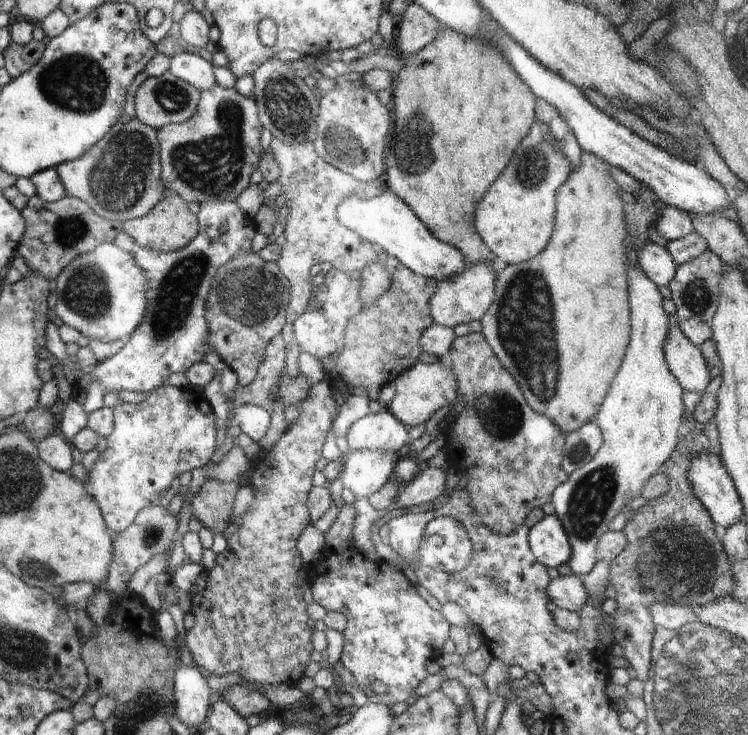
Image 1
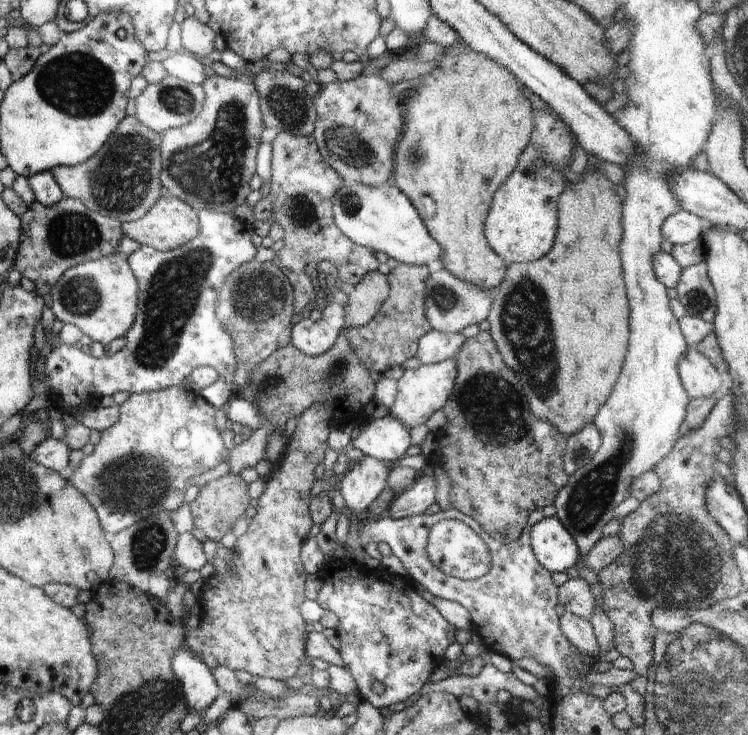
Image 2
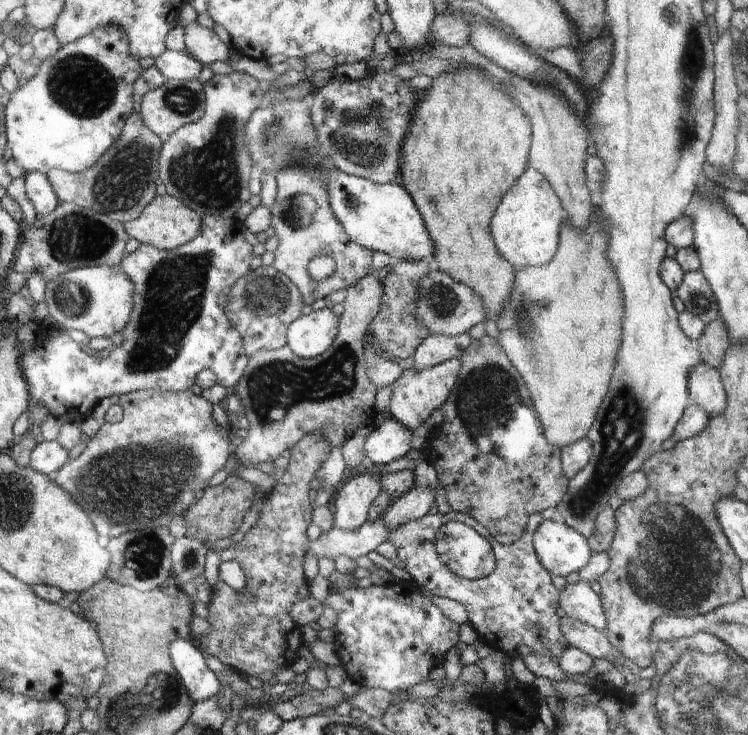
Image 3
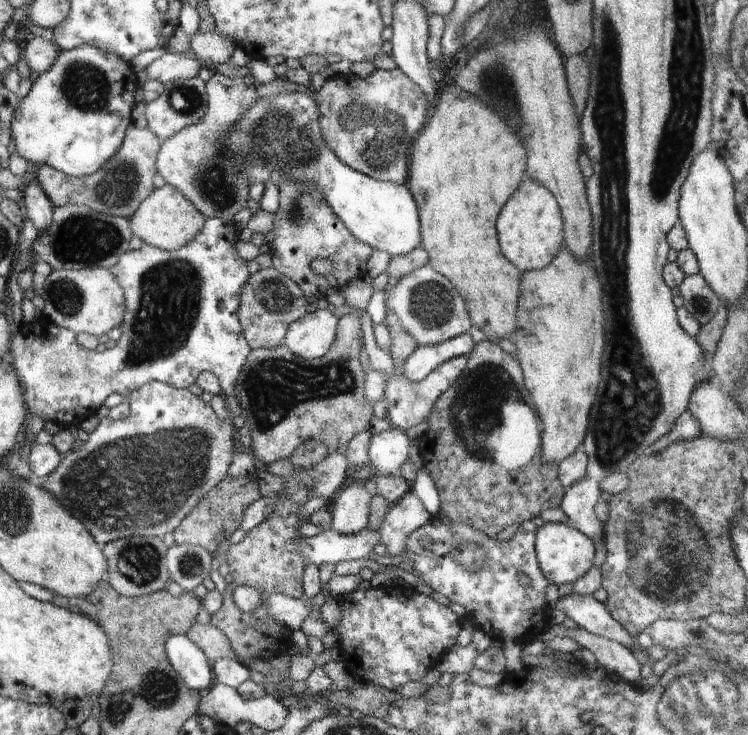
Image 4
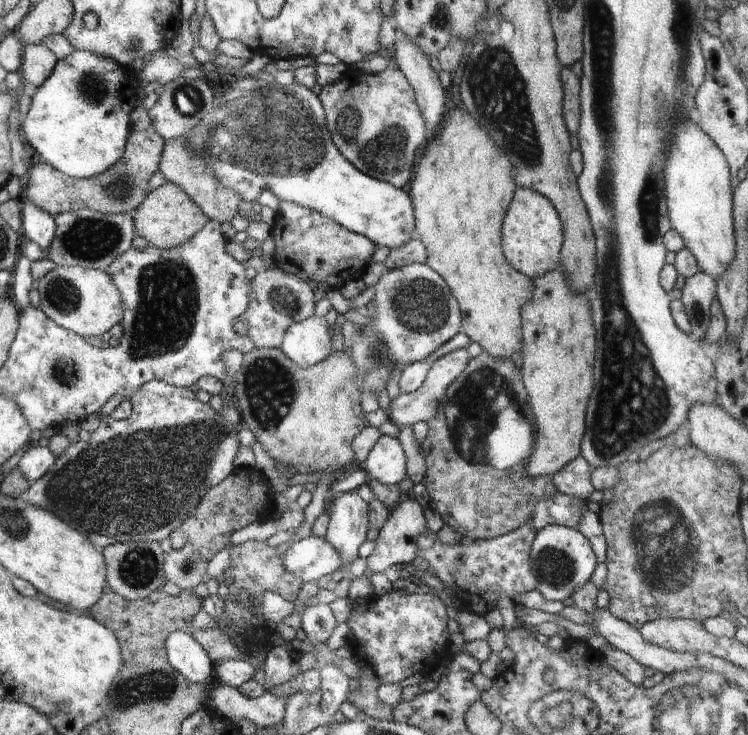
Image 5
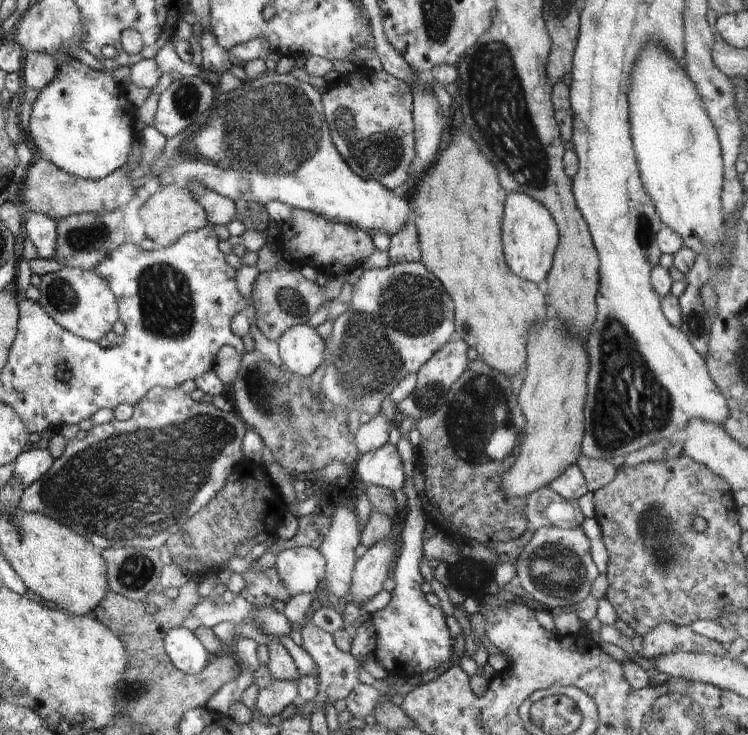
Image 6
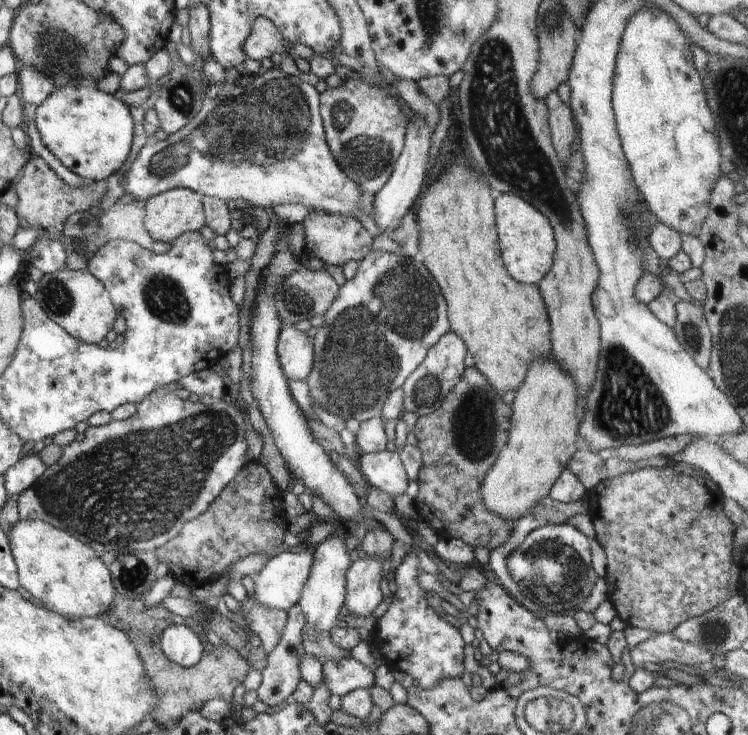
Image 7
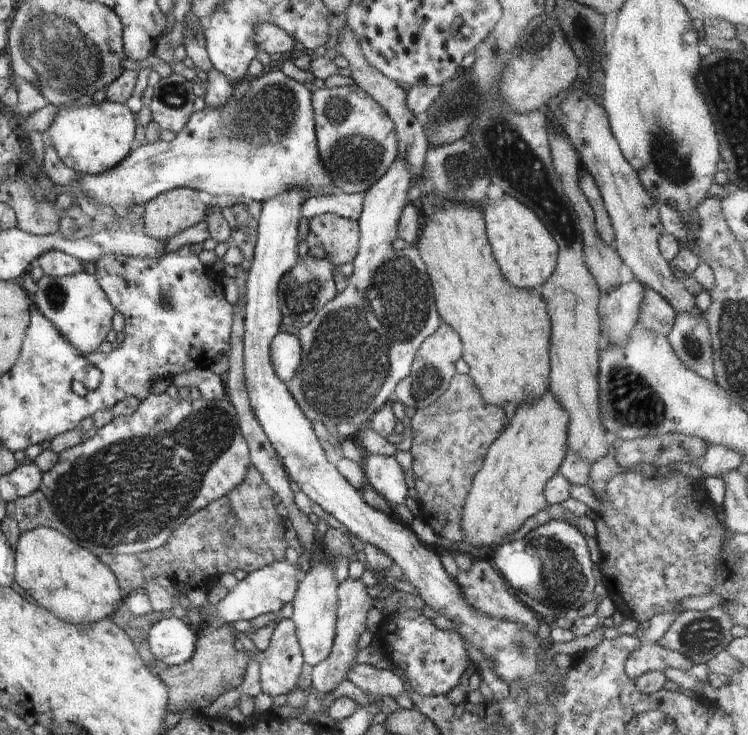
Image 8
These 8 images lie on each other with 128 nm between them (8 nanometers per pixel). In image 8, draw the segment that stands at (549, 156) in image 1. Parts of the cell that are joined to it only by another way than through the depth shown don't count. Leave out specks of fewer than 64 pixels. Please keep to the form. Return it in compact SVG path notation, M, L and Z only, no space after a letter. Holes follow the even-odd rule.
M509 195L483 205L487 238L500 272L514 288L536 288L550 278L558 260L558 244L539 217Z

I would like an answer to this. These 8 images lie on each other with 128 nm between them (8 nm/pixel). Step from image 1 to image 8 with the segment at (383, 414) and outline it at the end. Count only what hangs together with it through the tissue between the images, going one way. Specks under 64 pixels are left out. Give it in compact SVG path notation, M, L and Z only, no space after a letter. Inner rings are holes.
M367 454L362 468L367 477L366 482L390 506L403 504L407 500L409 486L404 475L404 468L393 456Z

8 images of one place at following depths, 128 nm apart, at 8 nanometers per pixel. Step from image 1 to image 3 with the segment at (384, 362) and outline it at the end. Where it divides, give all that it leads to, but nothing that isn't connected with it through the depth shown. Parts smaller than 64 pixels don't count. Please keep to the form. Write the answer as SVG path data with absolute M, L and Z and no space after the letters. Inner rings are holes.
M394 260L390 272L381 275L384 296L378 315L369 327L369 339L382 354L383 358L400 361L414 357L420 344L429 336L424 324L416 320L418 282L428 275L430 270L428 260Z

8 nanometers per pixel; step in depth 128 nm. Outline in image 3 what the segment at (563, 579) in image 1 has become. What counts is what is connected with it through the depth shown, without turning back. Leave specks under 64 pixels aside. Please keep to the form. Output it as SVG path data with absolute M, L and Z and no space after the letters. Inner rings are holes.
M579 581L574 582L574 584L567 584L566 588L559 592L558 607L566 612L568 618L588 624L594 630L605 631L608 628L608 622L606 622L606 616L602 611L602 602L598 593L594 593L591 586L586 582Z

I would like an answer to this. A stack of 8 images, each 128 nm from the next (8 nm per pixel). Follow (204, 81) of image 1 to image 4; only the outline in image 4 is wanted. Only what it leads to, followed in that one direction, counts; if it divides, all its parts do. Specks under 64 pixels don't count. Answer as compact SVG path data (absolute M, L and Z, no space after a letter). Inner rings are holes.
M166 50L160 58L146 67L148 79L159 80L162 84L176 79L191 79L198 75L202 62L186 54Z

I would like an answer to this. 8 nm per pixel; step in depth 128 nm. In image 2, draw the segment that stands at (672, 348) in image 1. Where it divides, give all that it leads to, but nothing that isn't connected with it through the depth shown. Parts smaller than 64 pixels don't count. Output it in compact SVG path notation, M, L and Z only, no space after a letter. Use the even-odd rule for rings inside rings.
M688 345L677 368L682 386L692 399L719 392L722 382L716 367L694 345Z

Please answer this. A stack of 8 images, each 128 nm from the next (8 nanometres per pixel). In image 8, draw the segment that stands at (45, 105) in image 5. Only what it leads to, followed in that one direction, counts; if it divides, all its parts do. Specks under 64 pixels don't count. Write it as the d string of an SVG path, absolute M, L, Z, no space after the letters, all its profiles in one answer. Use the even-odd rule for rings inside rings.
M103 101L98 105L66 105L56 112L49 128L58 157L80 174L100 174L117 167L132 151L137 115L125 103Z

